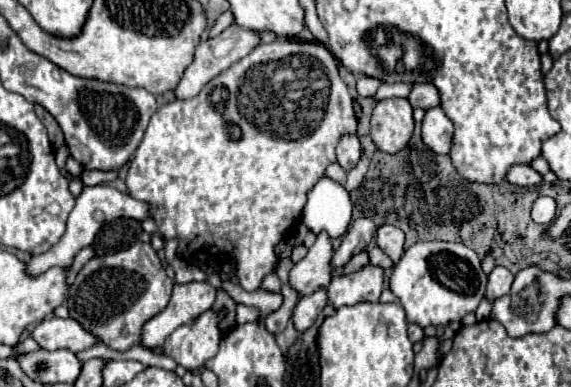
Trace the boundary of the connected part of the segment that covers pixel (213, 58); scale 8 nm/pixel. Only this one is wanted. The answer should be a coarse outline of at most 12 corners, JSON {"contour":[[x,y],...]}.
{"contour":[[231,24],[201,42],[173,90],[197,96],[211,78],[247,56],[259,34]]}

